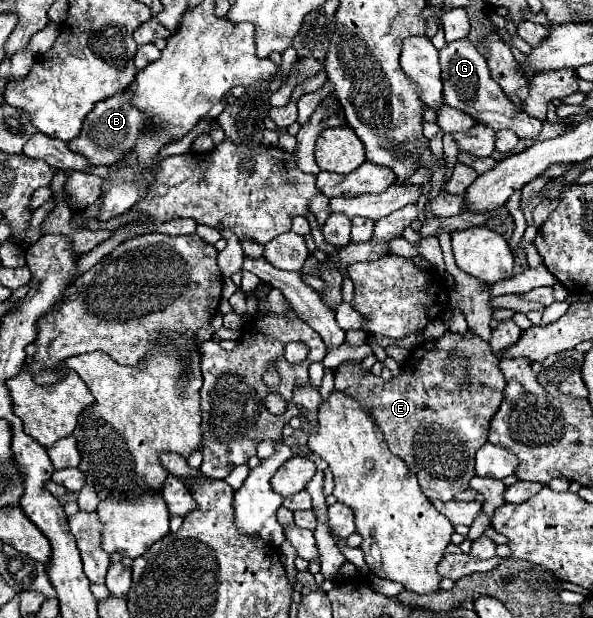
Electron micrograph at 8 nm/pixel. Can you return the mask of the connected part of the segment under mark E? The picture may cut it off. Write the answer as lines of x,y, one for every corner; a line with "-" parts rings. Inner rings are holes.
471,330
463,334
451,334
447,332
439,340
423,342
417,346
417,350
411,352
407,362
401,366
401,374
385,382
381,376
373,376
371,372
365,372
361,368
361,362
343,362
335,368
335,388
347,392
359,404
365,406
365,410
375,416
375,424
385,434
389,450
399,456
407,468
417,476
421,492
429,500
441,500
449,502
457,492
467,490
469,480
475,476
475,452
487,442
487,432
493,414
499,408
499,402
503,398
505,378
499,370
499,358
489,350
489,344
481,340
-
449,356
461,356
467,360
467,378
459,380
453,374
447,374
445,364

